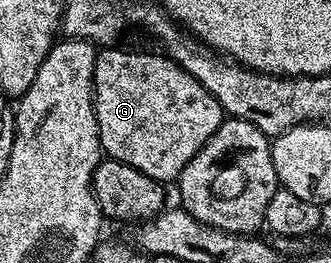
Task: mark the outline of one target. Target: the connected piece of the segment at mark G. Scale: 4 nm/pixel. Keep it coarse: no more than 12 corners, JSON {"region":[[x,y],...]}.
{"region":[[102,47],[102,153],[176,181],[219,102],[153,52]]}

